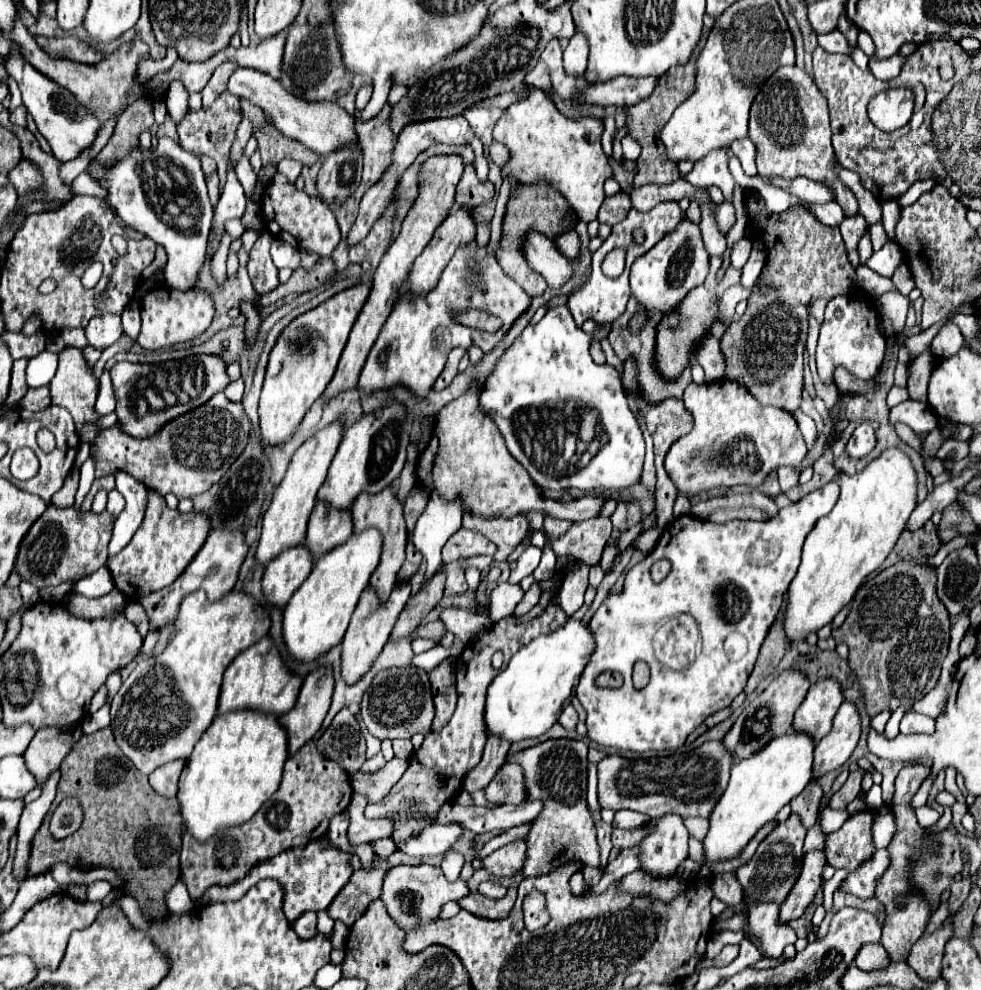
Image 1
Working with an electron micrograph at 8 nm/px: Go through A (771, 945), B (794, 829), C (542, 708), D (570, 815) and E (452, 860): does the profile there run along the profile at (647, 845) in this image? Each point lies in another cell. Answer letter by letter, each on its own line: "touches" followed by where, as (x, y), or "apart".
A: apart
B: apart
C: apart
D: apart
E: apart

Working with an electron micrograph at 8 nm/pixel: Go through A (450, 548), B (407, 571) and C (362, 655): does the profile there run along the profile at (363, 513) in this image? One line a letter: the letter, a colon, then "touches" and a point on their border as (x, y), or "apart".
A: apart
B: touches (398, 571)
C: touches (376, 594)

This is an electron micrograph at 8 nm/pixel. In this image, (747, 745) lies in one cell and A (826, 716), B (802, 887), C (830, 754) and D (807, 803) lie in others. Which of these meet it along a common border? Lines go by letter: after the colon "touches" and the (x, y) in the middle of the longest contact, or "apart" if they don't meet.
A: touches (798, 707)
B: apart
C: apart
D: apart

